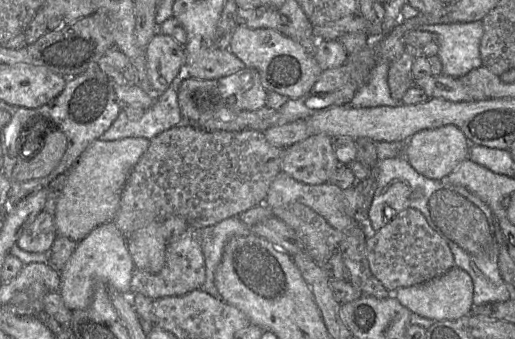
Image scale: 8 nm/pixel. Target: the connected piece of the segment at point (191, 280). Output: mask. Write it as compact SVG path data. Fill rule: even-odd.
M188 226L187 230L176 240L166 246L165 265L159 273L151 274L134 269L130 283L130 294L142 294L153 300L165 297L182 296L200 289L205 281L204 258L198 239L198 229Z

